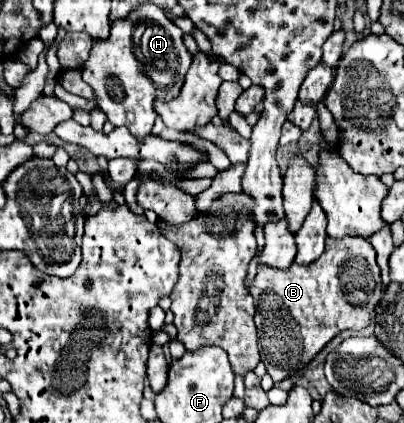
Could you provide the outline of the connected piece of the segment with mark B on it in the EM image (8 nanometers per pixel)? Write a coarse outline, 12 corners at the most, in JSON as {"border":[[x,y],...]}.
{"border":[[367,239],[311,267],[259,267],[255,325],[275,383],[383,295]]}

